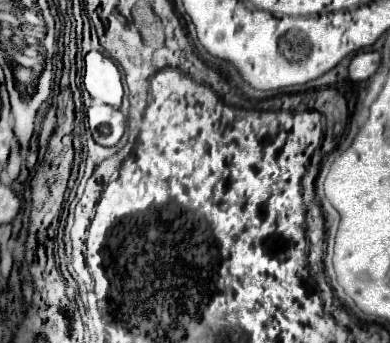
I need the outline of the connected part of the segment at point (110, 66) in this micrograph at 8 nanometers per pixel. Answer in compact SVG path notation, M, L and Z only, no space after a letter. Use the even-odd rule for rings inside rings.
M90 51L84 57L84 87L94 101L110 107L120 107L124 89L116 63L100 51Z

